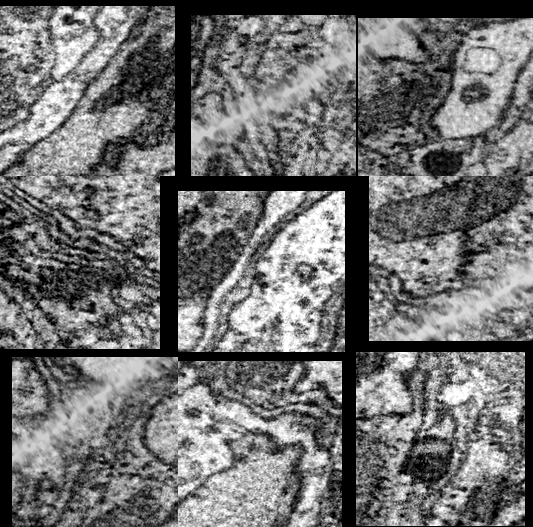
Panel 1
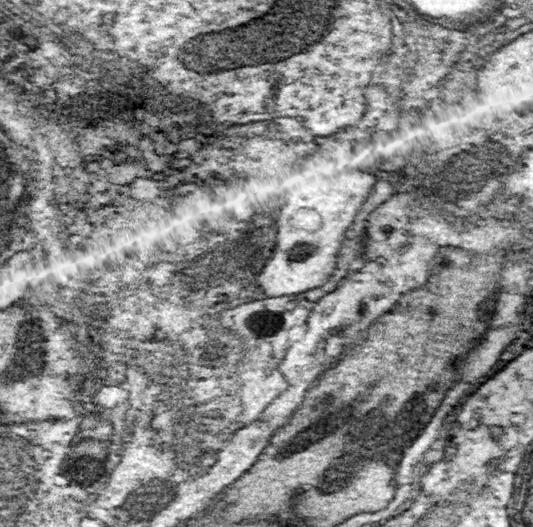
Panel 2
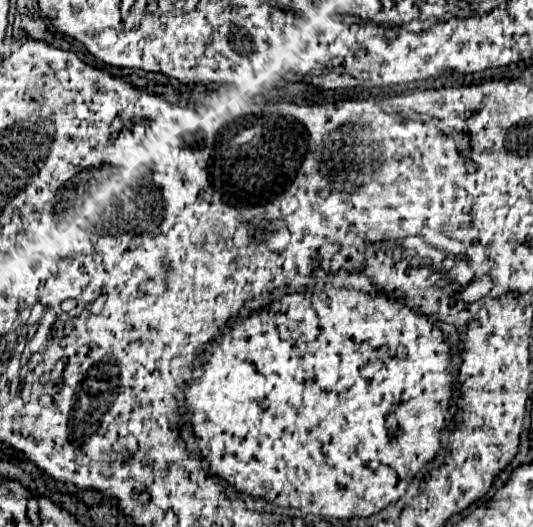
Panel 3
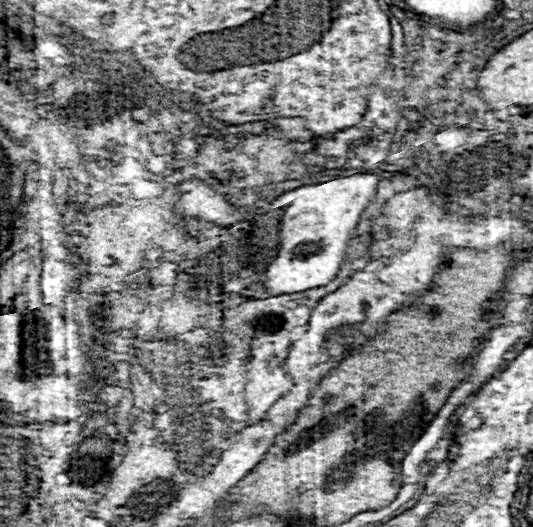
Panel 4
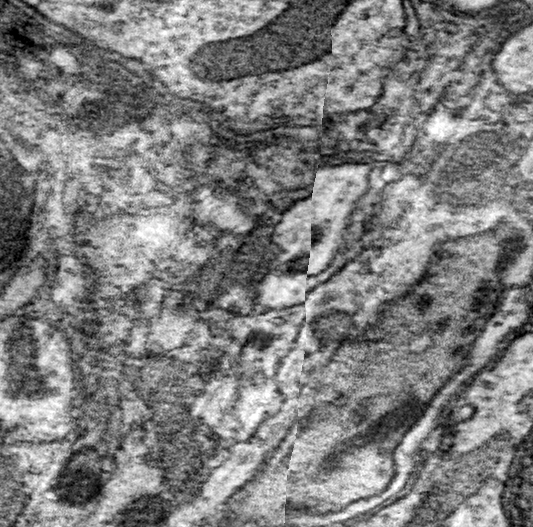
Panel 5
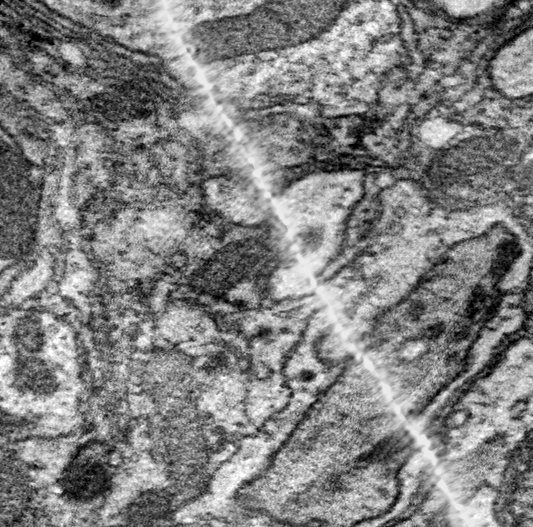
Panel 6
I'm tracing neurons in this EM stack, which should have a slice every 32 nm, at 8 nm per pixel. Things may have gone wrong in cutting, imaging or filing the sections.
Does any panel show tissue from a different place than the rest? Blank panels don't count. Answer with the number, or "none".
3

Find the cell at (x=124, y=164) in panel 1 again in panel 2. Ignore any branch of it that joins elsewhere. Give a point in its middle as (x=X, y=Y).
(x=339, y=457)

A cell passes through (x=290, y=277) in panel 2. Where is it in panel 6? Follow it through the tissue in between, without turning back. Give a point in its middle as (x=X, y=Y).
(x=311, y=216)

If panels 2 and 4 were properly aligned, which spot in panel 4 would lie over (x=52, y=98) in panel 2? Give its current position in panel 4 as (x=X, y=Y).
(x=50, y=98)

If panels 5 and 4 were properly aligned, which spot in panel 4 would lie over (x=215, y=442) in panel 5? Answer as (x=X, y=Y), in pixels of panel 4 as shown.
(x=228, y=425)

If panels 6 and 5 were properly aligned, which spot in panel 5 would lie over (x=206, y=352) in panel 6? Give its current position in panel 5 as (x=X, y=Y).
(x=200, y=358)

